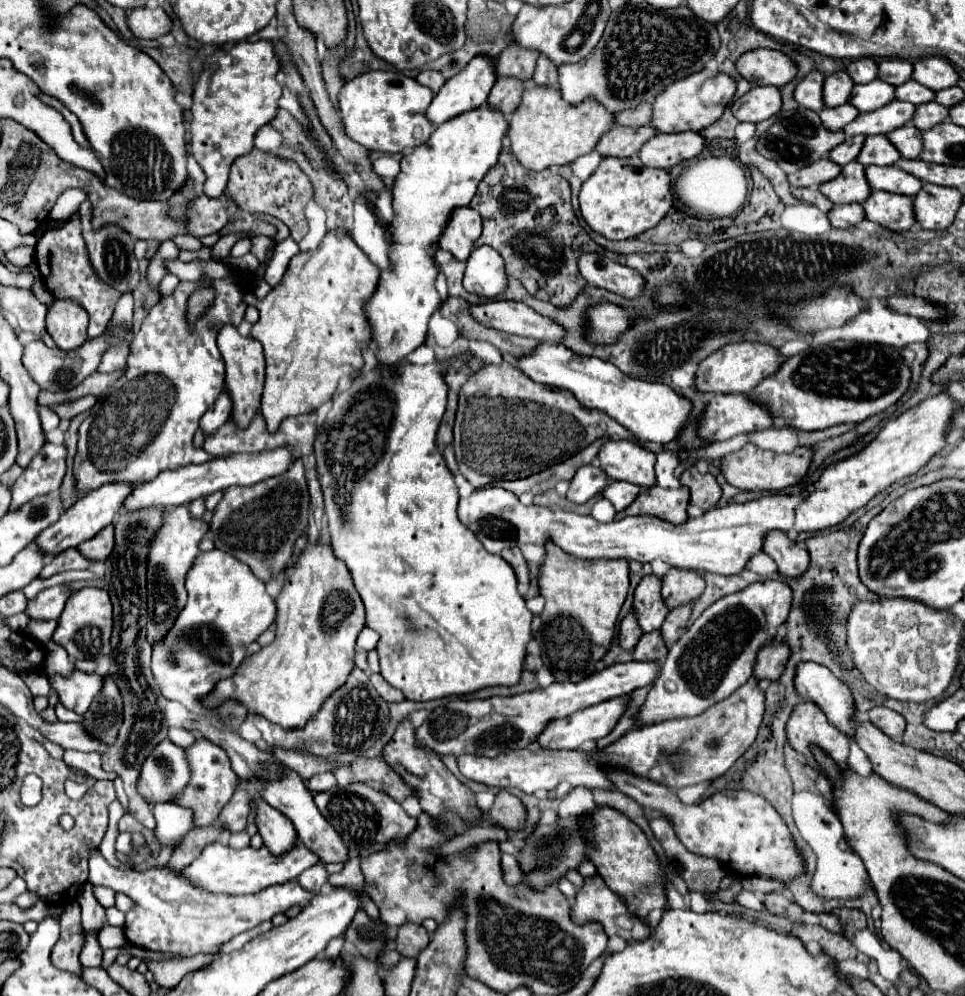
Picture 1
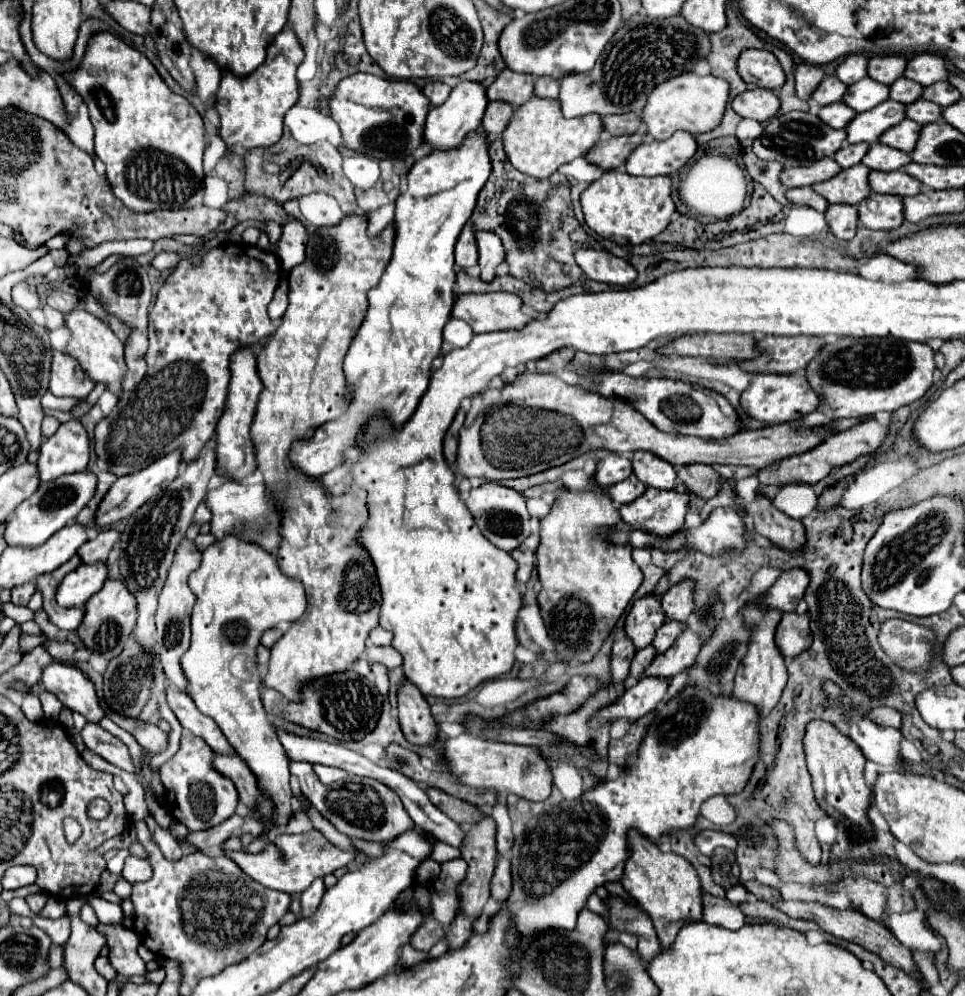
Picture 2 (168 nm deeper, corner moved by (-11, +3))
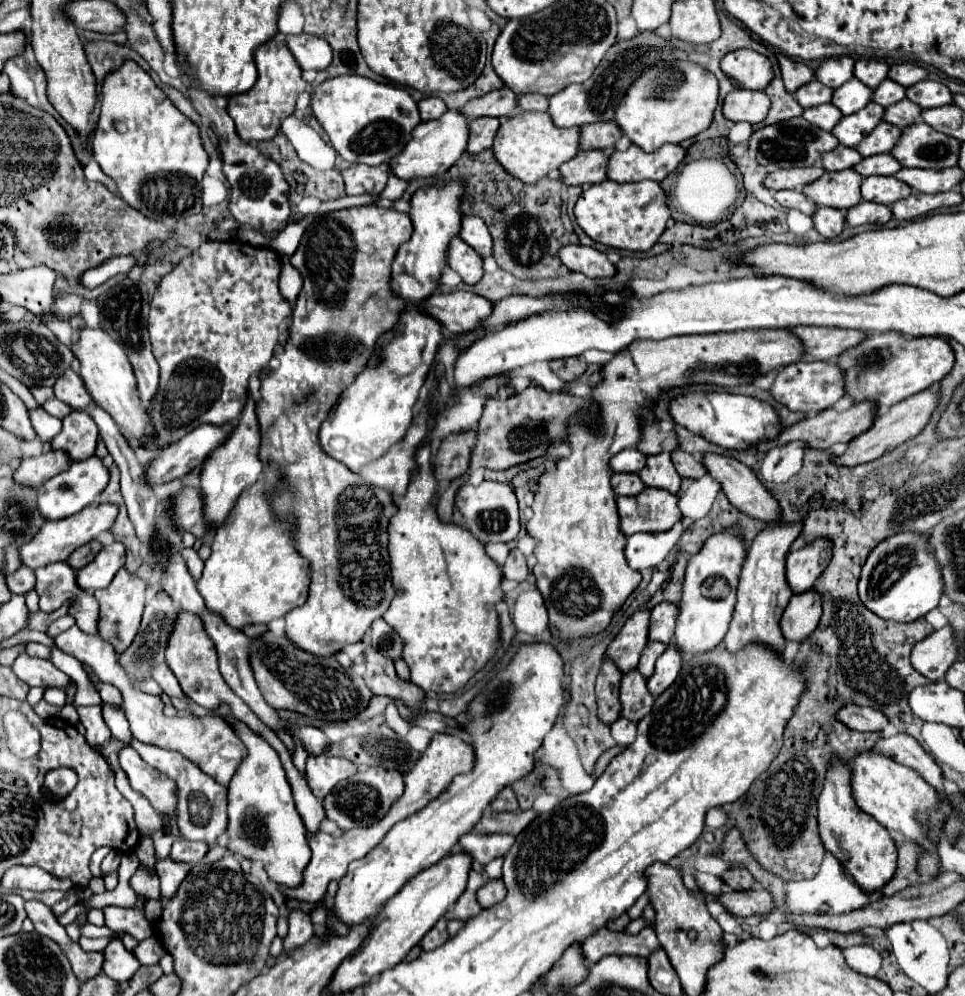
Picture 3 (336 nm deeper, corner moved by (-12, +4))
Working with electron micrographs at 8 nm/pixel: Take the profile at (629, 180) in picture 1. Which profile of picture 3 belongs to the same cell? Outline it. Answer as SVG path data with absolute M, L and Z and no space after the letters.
M602 181L582 191L574 207L574 217L580 229L596 243L626 251L648 251L666 229L670 209L666 205L666 195L656 181L628 185Z

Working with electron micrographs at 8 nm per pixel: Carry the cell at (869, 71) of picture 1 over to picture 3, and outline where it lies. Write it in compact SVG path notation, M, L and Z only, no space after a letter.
M832 57L822 61L822 65L814 71L814 79L822 81L824 85L836 89L844 81L852 79L852 65L854 61L850 57Z

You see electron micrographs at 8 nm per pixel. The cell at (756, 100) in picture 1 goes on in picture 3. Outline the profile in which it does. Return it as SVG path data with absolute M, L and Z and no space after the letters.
M734 89L728 93L722 105L722 113L726 119L738 123L760 123L766 119L770 109L770 99L764 91L748 91L748 89Z

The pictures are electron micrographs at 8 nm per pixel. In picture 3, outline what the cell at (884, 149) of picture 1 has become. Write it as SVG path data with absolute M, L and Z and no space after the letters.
M890 153L866 157L858 165L854 165L854 171L860 173L862 177L870 177L870 175L896 175L900 169L902 169L902 165L898 161L894 161L890 157Z

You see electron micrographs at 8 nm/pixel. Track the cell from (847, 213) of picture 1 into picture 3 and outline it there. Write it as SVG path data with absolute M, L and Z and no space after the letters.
M818 207L816 213L812 215L812 221L814 221L814 229L820 235L824 235L826 239L832 239L832 237L840 235L840 231L846 225L844 211L836 211L832 207Z

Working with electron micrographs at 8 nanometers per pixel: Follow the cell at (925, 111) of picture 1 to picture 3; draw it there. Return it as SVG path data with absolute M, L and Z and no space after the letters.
M902 99L900 103L894 103L892 107L884 109L884 121L902 129L902 127L908 127L908 125L920 121L920 111L922 109L912 105L912 101Z

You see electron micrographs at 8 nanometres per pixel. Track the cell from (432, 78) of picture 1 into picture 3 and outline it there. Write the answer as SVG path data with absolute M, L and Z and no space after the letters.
M426 97L418 103L420 109L420 119L430 121L430 119L440 119L446 113L446 105L440 97Z

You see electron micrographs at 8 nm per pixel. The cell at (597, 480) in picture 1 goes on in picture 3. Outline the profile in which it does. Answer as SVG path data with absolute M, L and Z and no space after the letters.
M636 447L622 449L612 457L610 465L616 473L638 473L646 465L646 455Z

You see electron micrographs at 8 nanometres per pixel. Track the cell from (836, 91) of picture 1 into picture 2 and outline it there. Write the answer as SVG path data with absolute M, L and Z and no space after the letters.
M827 76L819 88L815 90L815 94L811 96L815 102L819 102L821 106L827 106L827 104L833 104L833 102L841 102L843 100L843 94L847 92L847 84L841 82L837 76Z

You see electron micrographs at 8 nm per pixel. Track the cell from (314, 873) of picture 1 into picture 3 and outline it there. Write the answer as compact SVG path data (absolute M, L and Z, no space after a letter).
M292 911L290 913L290 929L288 935L284 937L284 951L292 951L298 949L300 945L304 945L314 933L314 925L310 921L308 913L302 911Z

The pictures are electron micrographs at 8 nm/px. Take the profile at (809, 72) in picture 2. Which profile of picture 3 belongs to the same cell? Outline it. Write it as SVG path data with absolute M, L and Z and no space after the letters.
M776 55L776 59L778 59L780 71L782 71L782 81L784 81L784 87L788 93L794 93L798 87L802 87L804 83L814 79L814 71L806 63L790 59L786 55Z

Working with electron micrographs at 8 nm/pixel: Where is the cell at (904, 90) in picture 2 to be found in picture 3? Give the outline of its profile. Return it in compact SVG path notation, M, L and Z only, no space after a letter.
M884 79L872 93L872 101L884 107L902 101L904 97L906 97L906 89L896 85L896 81L888 81L888 79Z

